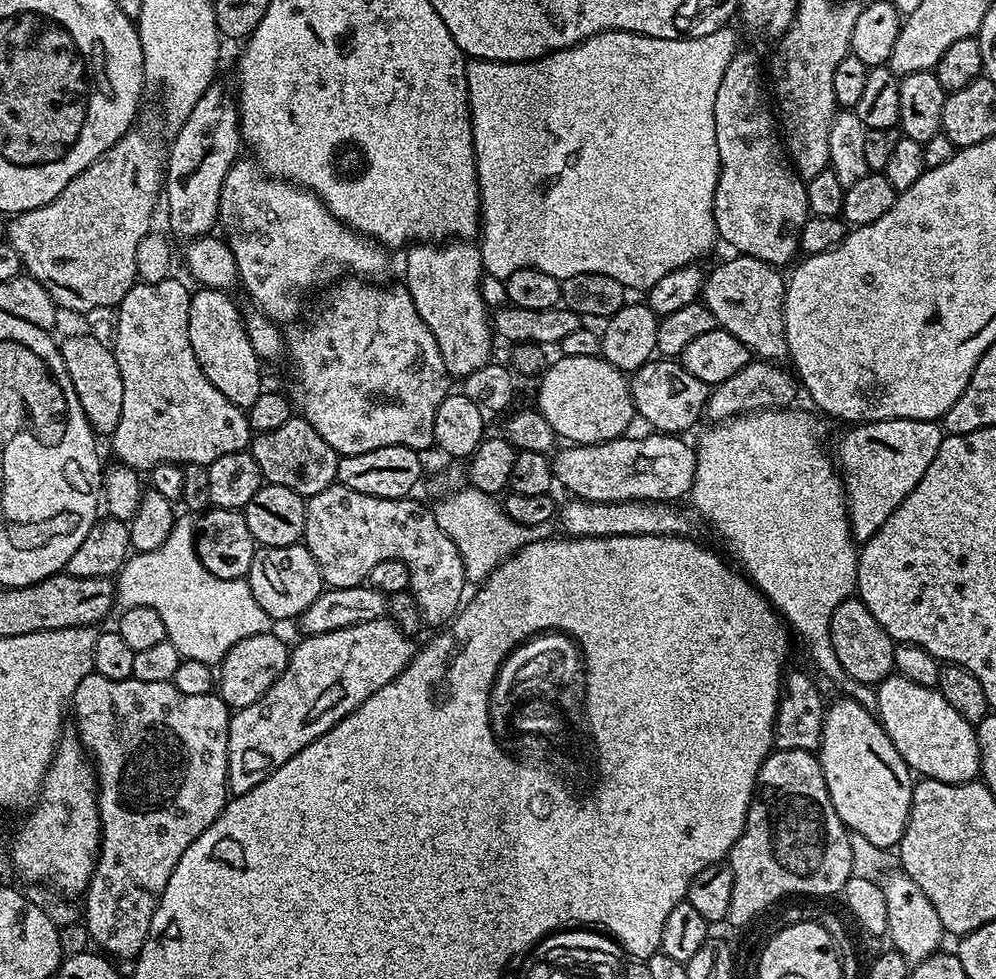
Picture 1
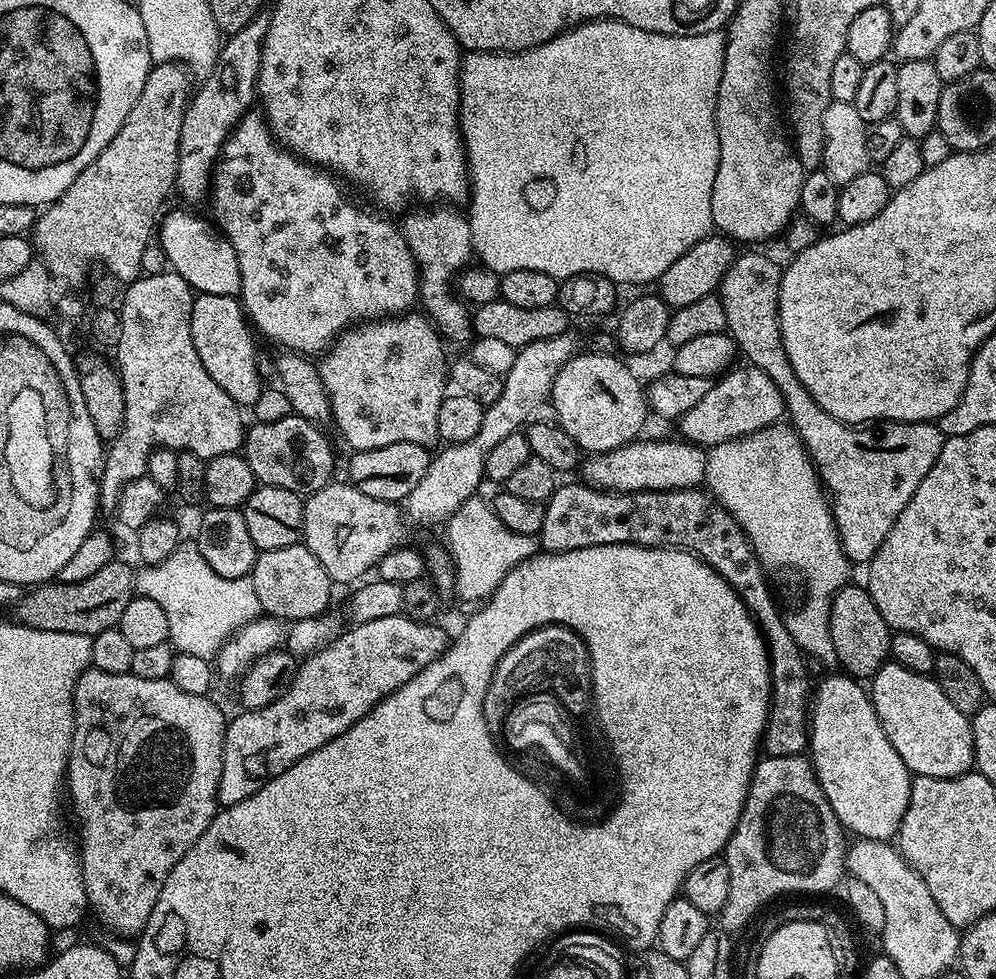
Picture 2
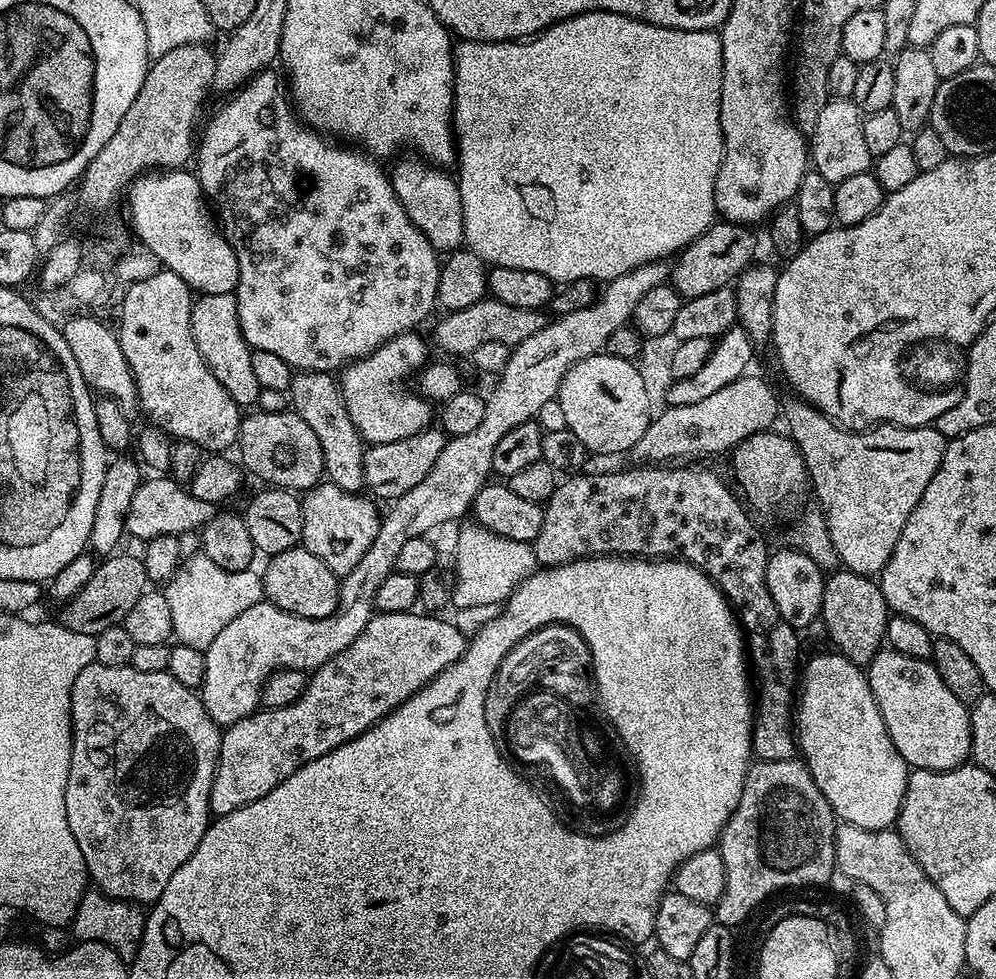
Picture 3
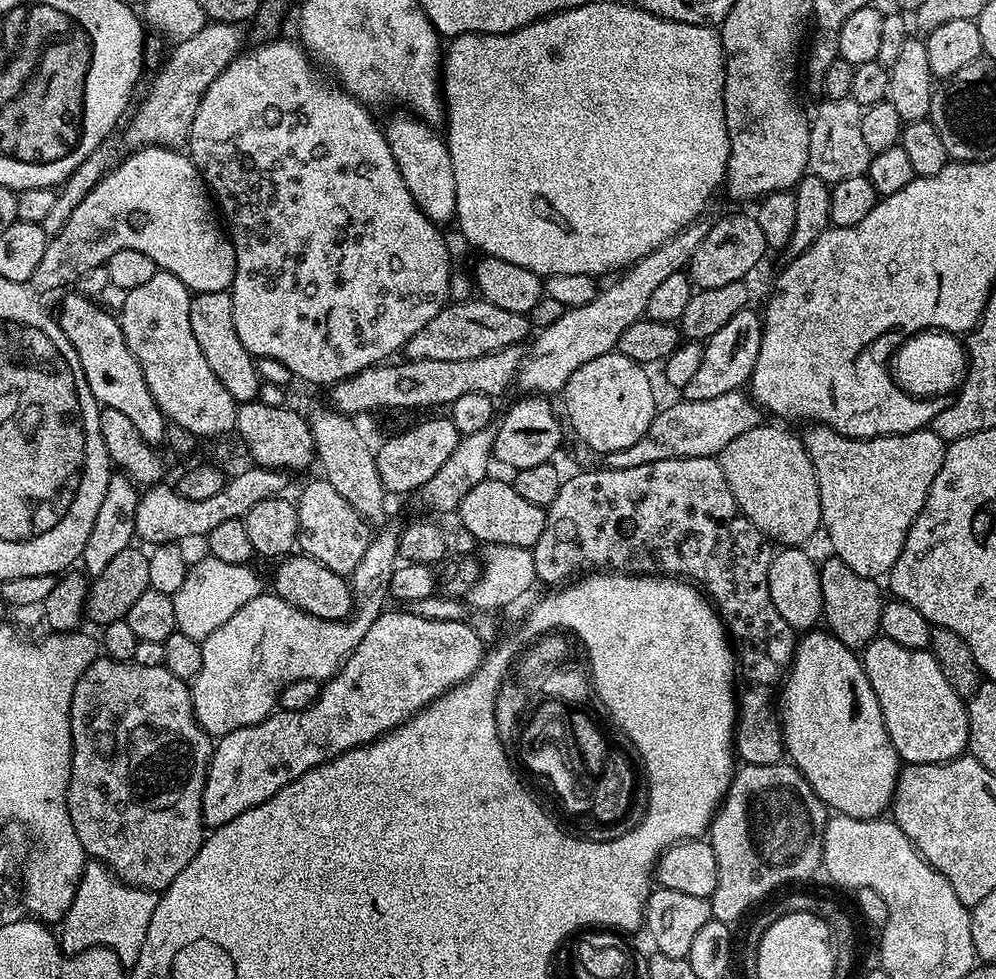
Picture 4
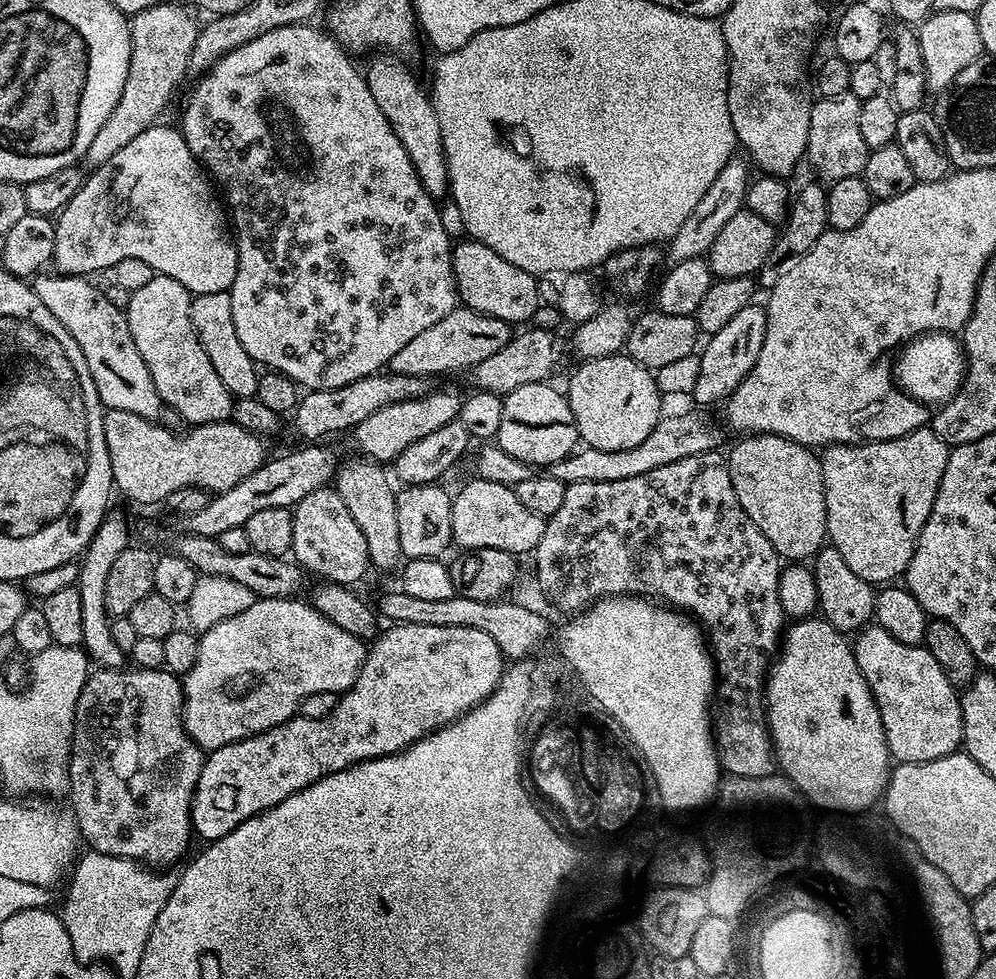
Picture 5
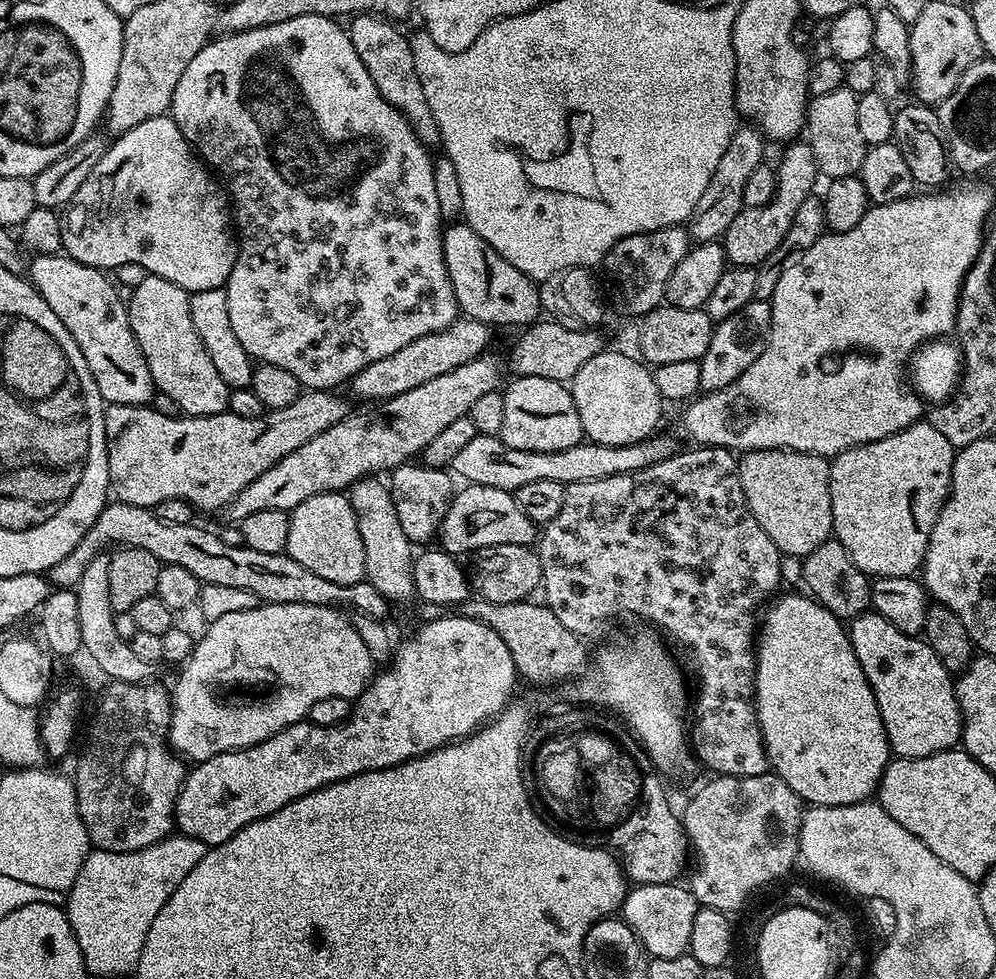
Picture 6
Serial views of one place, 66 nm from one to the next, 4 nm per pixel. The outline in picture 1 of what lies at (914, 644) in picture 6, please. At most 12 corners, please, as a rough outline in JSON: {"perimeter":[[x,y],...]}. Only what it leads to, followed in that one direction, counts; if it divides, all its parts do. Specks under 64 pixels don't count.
{"perimeter":[[895,674],[874,689],[879,722],[913,773],[980,776],[976,729]]}

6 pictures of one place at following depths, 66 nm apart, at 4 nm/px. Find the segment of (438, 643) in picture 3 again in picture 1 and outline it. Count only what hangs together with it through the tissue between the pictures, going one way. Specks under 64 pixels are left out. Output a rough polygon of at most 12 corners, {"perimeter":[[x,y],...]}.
{"perimeter":[[387,618],[304,636],[231,713],[228,790],[254,790],[398,678]]}

